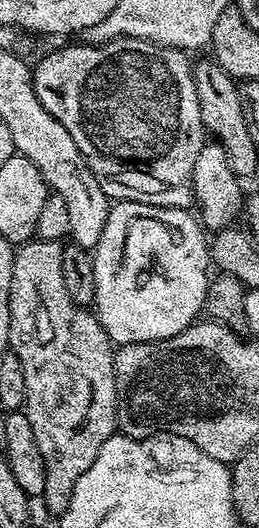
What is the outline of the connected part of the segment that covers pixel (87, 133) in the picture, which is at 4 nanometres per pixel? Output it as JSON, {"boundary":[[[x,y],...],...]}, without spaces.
{"boundary":[[[122,36],[104,44],[89,44],[86,42],[67,44],[64,48],[59,48],[56,52],[51,52],[48,56],[41,57],[39,65],[34,65],[35,93],[41,102],[41,106],[45,106],[45,110],[49,110],[49,114],[53,114],[53,118],[57,118],[57,122],[61,122],[61,126],[65,126],[65,130],[69,130],[69,135],[72,136],[73,142],[77,142],[77,150],[81,150],[89,170],[93,170],[101,190],[105,190],[105,194],[112,201],[128,200],[129,202],[141,202],[149,206],[186,209],[190,209],[195,203],[193,165],[197,162],[197,154],[201,154],[203,149],[205,129],[201,122],[201,106],[197,102],[193,64],[192,61],[187,61],[183,56],[186,55],[178,48],[163,48],[161,45],[154,44],[148,40]]]}

